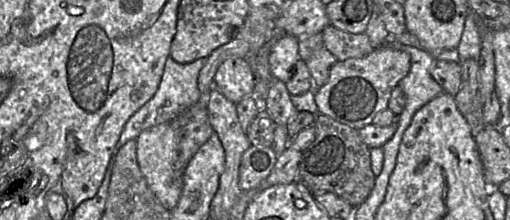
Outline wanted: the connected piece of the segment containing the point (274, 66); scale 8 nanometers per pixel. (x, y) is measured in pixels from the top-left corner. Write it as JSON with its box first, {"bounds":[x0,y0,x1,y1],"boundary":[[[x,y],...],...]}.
{"bounds":[269,34,300,83],"boundary":[[[280,34],[274,39],[269,54],[269,68],[272,76],[286,83],[295,72],[295,65],[300,60],[299,39],[286,34]]]}

